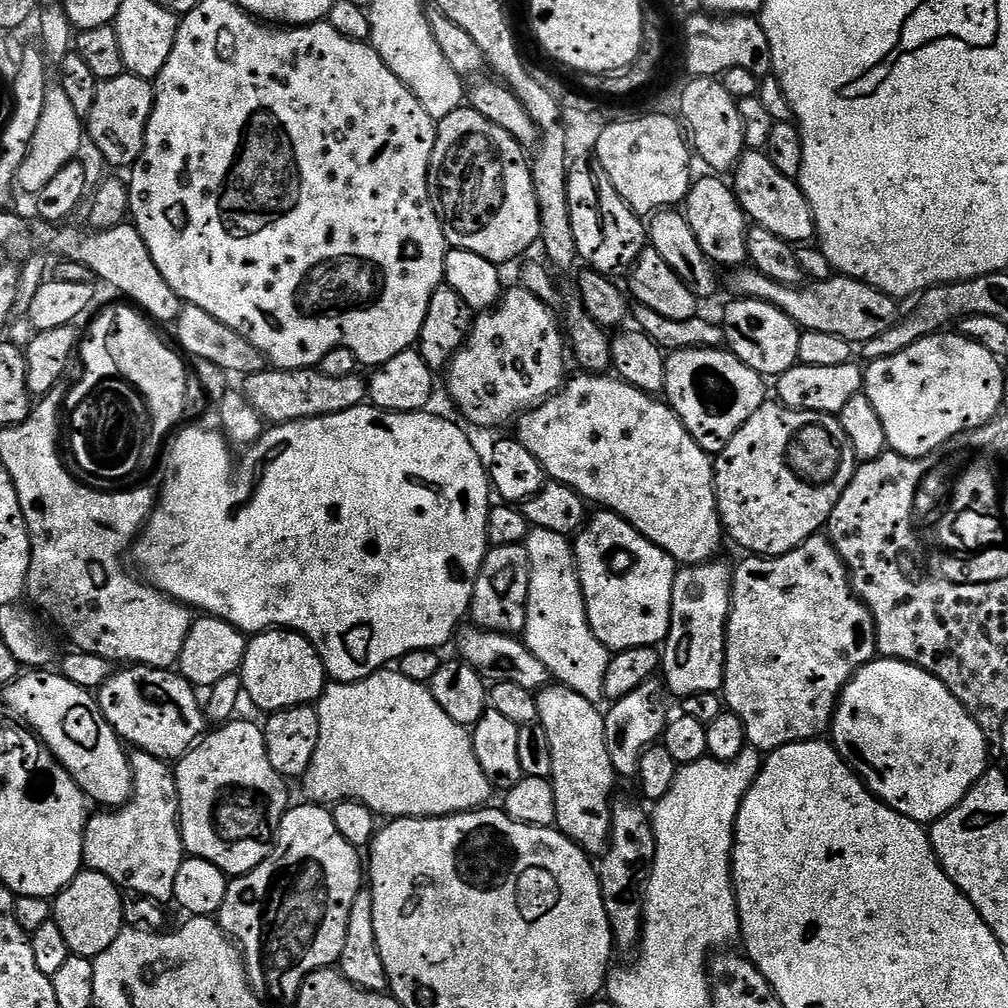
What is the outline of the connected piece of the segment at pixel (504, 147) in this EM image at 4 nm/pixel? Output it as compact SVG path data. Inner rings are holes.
M461 106L458 110L454 110L454 114L450 114L436 125L434 154L432 155L430 166L428 167L428 196L431 198L434 210L440 219L445 241L447 241L451 247L470 250L474 254L482 254L482 258L486 258L498 266L504 266L507 260L512 260L515 256L522 255L532 243L535 245L537 241L539 241L540 207L538 206L538 198L534 194L532 166L525 149L521 148L514 137L510 134L506 134L506 130L502 130L502 126L494 126L494 122L490 122L490 118L482 118L482 114L478 114L470 106Z

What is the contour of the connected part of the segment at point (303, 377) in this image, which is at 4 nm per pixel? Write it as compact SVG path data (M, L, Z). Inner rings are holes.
M319 367L315 368L277 368L256 372L243 381L242 391L248 401L258 410L269 425L289 424L295 420L309 420L330 414L342 414L342 410L350 410L365 403L369 399L368 380L357 374L346 378L330 378L330 374L322 374Z

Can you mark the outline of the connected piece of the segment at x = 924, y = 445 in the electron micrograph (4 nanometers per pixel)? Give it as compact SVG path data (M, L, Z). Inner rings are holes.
M948 330L914 342L914 346L902 350L902 354L894 353L892 357L876 358L872 365L864 368L862 392L870 398L878 418L882 418L889 449L899 456L907 456L913 460L929 456L939 448L951 444L953 438L963 432L972 432L986 426L1001 415L1000 407L1006 403L1003 394L1006 379L1000 364L1001 361L990 354L986 346L978 346L978 342Z

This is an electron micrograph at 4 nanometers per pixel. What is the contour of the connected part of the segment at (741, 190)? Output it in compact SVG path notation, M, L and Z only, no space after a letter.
M745 151L731 173L730 183L745 216L755 227L770 230L770 234L778 234L778 238L793 246L807 245L815 237L816 223L810 202L806 202L806 194L802 194L799 183L793 177L775 168L767 151Z

